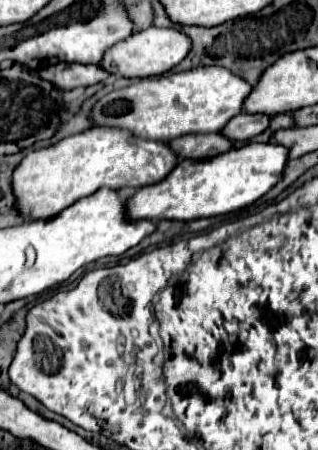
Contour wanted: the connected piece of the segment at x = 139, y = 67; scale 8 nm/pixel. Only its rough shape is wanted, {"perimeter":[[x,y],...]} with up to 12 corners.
{"perimeter":[[146,28],[104,56],[126,78],[160,76],[190,54],[190,36]]}

